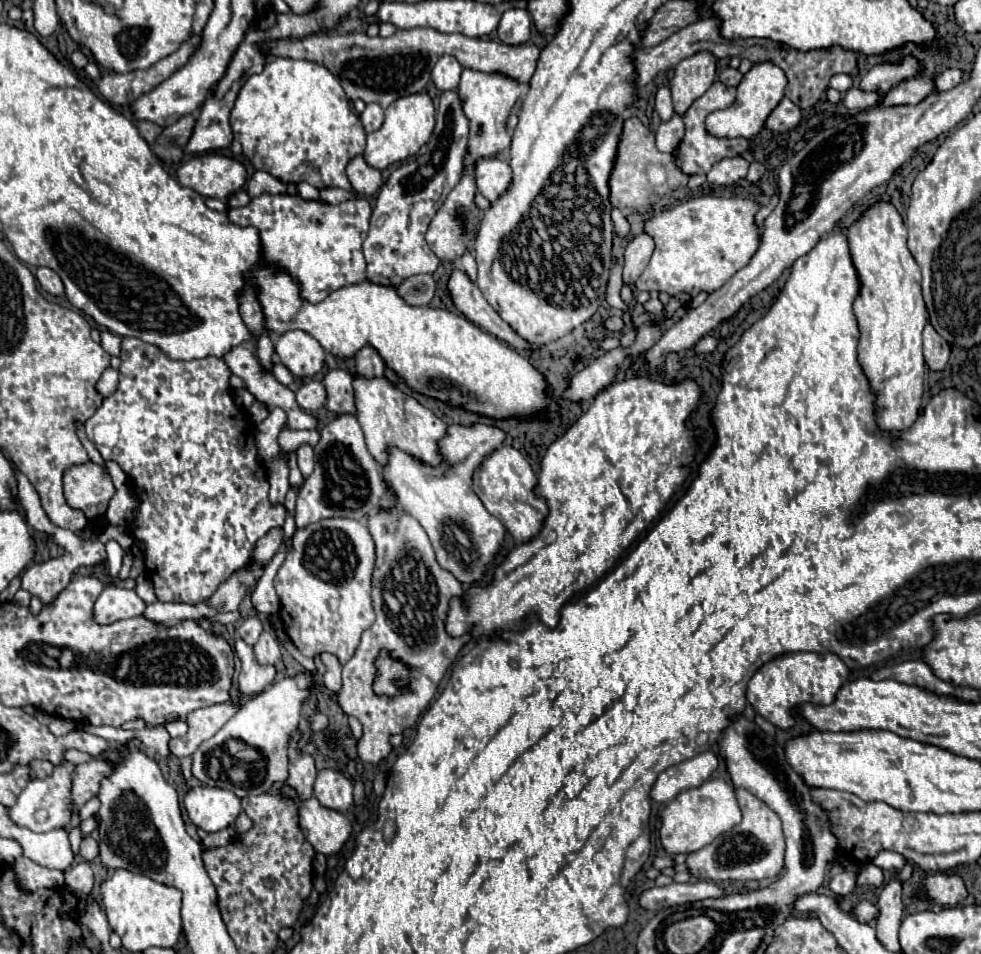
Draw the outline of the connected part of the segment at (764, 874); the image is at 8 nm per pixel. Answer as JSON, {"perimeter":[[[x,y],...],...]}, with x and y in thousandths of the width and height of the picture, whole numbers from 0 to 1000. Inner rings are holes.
{"perimeter":[[[751,827],[751,840],[757,850],[757,861],[745,871],[733,875],[725,886],[704,894],[700,907],[708,921],[721,923],[778,923],[790,921],[798,913],[800,879],[796,871],[794,854],[776,838],[772,838],[761,827]],[[766,877],[770,882],[766,882]]]}

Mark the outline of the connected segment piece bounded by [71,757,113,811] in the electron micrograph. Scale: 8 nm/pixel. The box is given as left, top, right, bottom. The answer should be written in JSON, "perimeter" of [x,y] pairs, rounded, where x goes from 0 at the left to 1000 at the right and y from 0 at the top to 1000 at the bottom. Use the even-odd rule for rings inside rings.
{"perimeter":[[[95,794],[93,798],[78,802],[74,831],[72,831],[72,833],[76,833],[76,850],[101,831],[103,819],[107,814],[111,814],[113,808],[115,808],[115,804],[111,802],[111,798],[107,794]]]}

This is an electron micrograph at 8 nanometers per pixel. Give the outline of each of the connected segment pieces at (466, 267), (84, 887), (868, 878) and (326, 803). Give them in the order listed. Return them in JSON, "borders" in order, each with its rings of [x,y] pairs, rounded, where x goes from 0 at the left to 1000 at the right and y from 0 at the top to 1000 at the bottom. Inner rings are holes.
{"borders":[[[[476,263],[476,267],[470,269],[470,280],[478,288],[478,292],[484,297],[486,295],[486,276],[484,276],[484,269],[480,263]]],[[[83,903],[83,905],[74,907],[66,915],[66,928],[70,928],[74,934],[91,938],[93,932],[95,932],[95,913],[93,913],[93,907],[89,903]]],[[[890,905],[882,907],[874,917],[874,928],[890,928],[890,930],[900,928],[900,913]]],[[[327,806],[321,817],[321,835],[329,846],[352,852],[360,844],[360,819],[344,806]]]]}

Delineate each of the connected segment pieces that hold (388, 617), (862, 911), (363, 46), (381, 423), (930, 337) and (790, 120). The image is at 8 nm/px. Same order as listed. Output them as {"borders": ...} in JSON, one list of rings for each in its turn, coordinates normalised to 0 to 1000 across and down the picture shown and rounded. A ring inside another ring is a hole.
{"borders":[[[[384,536],[376,542],[376,557],[384,575],[378,622],[384,649],[370,664],[358,693],[350,697],[350,722],[344,726],[344,731],[348,743],[354,749],[364,752],[370,760],[366,796],[374,800],[386,800],[399,789],[397,773],[421,762],[427,749],[435,743],[456,699],[464,693],[474,674],[480,672],[480,664],[476,661],[470,668],[462,668],[454,659],[458,630],[462,626],[472,630],[474,617],[458,599],[448,594],[431,552],[415,538],[407,540],[405,536]],[[386,682],[394,682],[401,691],[409,693],[417,701],[417,718],[409,720],[403,731],[386,731],[380,724],[380,714],[384,708],[382,693]]],[[[876,944],[872,949],[872,961],[888,961],[888,968],[890,968],[894,959],[896,959],[896,953],[888,944]]],[[[419,30],[419,32],[403,32],[399,39],[374,39],[370,35],[358,37],[315,37],[311,41],[293,41],[280,43],[272,47],[272,56],[280,60],[297,60],[297,62],[313,62],[333,70],[352,93],[358,106],[370,104],[372,108],[386,108],[394,114],[401,106],[429,97],[439,85],[439,72],[452,58],[464,58],[464,62],[474,70],[490,77],[511,77],[519,83],[525,83],[533,89],[539,89],[543,77],[547,74],[547,64],[551,58],[551,47],[513,47],[509,43],[498,41],[480,41],[468,35],[456,37],[443,30]]],[[[360,395],[362,422],[364,422],[364,441],[372,454],[372,464],[376,475],[382,479],[386,490],[394,490],[397,469],[405,469],[433,487],[450,487],[454,477],[448,473],[448,462],[456,456],[456,445],[445,439],[435,427],[427,425],[421,416],[415,416],[403,408],[394,397],[370,397]]],[[[945,339],[941,347],[941,372],[945,385],[949,389],[961,389],[967,378],[967,368],[969,364],[965,362],[965,357],[959,351],[955,351],[955,347]]],[[[798,102],[796,108],[788,114],[788,118],[782,123],[780,133],[788,135],[788,137],[794,137],[794,139],[802,139],[814,127],[817,127],[817,114],[810,108],[806,108],[802,102]]]]}

